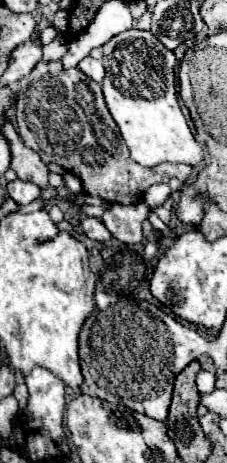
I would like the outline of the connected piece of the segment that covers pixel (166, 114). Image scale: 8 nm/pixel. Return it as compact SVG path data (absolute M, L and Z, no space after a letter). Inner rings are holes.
M136 28L114 36L102 46L102 50L106 66L106 76L102 82L104 100L120 128L132 160L146 168L158 166L162 162L190 166L202 164L204 152L194 140L192 130L178 104L174 84L174 52L164 48L148 30Z

